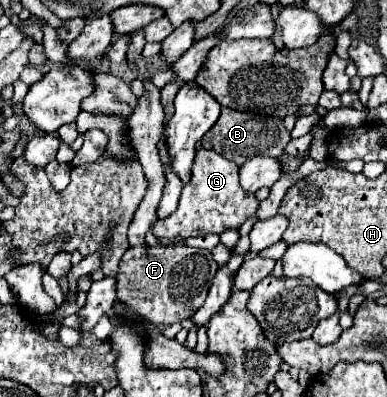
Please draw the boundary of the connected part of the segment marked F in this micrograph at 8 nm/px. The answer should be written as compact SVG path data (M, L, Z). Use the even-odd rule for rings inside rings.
M185 245L129 247L119 263L117 299L141 319L163 329L195 315L195 311L207 297L207 289L215 277L215 269L217 263L207 249L203 251Z

